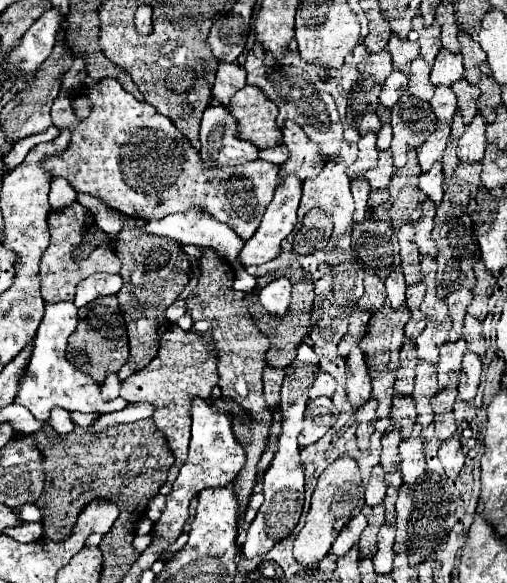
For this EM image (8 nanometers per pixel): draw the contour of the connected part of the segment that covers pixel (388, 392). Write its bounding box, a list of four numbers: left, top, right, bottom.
[373,373,395,417]

